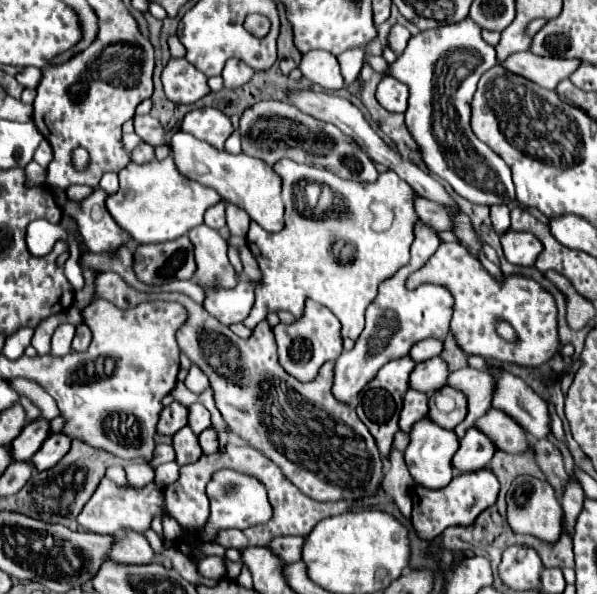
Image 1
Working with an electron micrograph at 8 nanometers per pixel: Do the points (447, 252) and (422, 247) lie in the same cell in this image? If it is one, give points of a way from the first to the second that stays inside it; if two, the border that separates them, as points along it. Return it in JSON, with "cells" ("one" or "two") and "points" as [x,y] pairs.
{"cells":"two","points":[[441,242],[438,250],[430,257],[426,266],[410,275],[408,287],[416,288],[422,283],[443,285],[454,296],[454,307]]}

